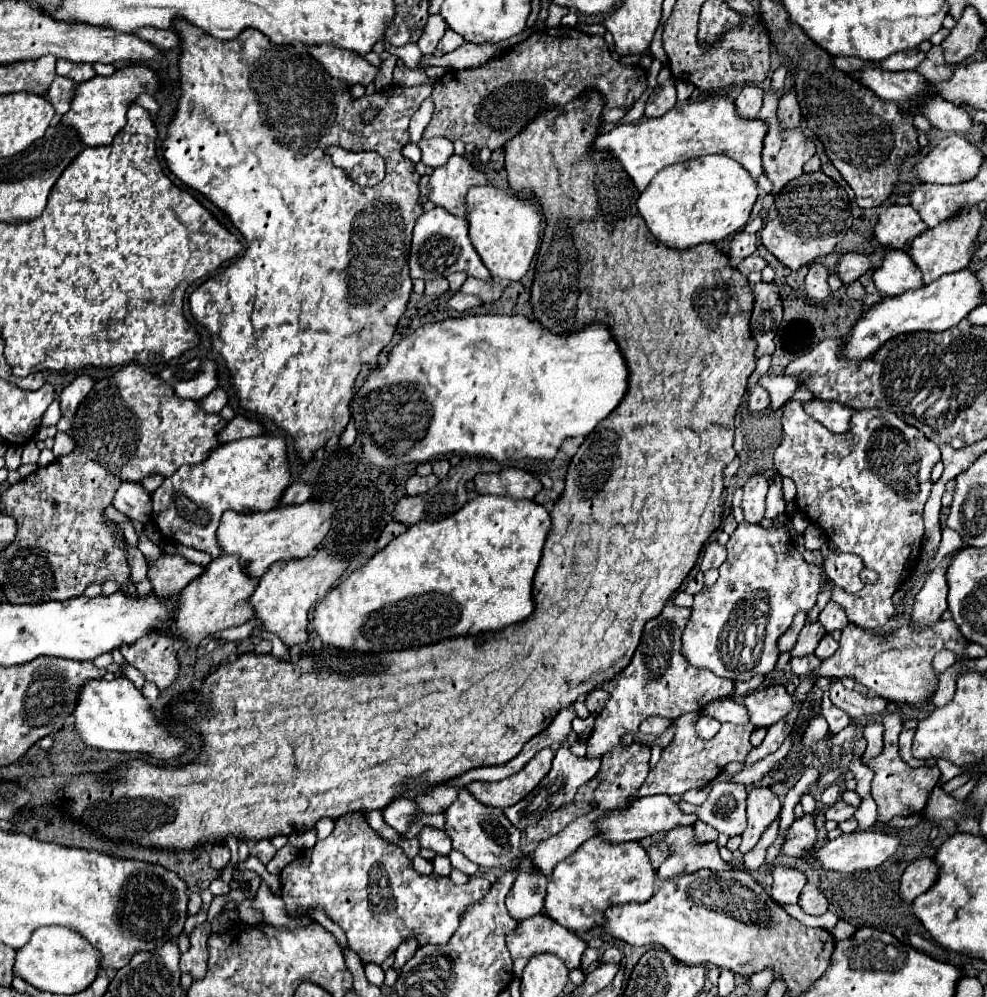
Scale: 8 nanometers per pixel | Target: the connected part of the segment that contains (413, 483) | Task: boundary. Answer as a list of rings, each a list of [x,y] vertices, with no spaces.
[[[431,473],[427,477],[421,477],[421,475],[413,475],[409,481],[407,481],[407,495],[423,495],[427,493],[431,487],[437,485],[437,475]]]

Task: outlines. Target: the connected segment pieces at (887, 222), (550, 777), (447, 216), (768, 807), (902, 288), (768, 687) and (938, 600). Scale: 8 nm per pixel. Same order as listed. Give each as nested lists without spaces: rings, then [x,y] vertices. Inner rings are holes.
[[[889,205],[879,213],[879,219],[873,225],[873,237],[881,245],[891,245],[901,249],[913,241],[927,227],[923,219],[909,205]]]
[[[559,747],[557,753],[555,753],[555,759],[553,759],[553,767],[551,771],[543,777],[543,781],[525,797],[521,799],[521,803],[517,805],[511,805],[509,809],[505,809],[505,817],[519,829],[519,831],[525,831],[529,825],[535,825],[541,821],[543,815],[547,813],[553,813],[557,807],[569,803],[573,799],[573,795],[577,793],[577,789],[587,783],[589,779],[593,779],[597,775],[601,767],[601,759],[587,759],[587,757],[577,757],[575,753],[571,753],[569,747]]]
[[[435,207],[427,213],[421,215],[415,223],[413,231],[413,243],[411,243],[411,259],[409,259],[409,269],[411,269],[411,279],[437,279],[437,277],[447,277],[455,271],[463,271],[471,277],[477,279],[491,279],[491,273],[479,259],[477,251],[471,245],[469,239],[469,223],[465,217],[455,217],[449,211]]]
[[[755,787],[747,797],[747,829],[741,835],[741,853],[751,851],[761,839],[763,831],[779,817],[781,801],[769,787]]]
[[[887,251],[881,269],[873,273],[873,281],[885,297],[893,297],[925,285],[921,271],[917,271],[917,265],[903,251]]]
[[[765,683],[747,695],[743,705],[755,727],[769,727],[791,711],[793,695],[789,695],[781,683]]]
[[[949,557],[943,559],[927,577],[925,585],[913,599],[913,625],[925,627],[933,625],[937,619],[941,619],[943,611],[947,609],[947,583],[945,583],[945,563],[949,563]]]

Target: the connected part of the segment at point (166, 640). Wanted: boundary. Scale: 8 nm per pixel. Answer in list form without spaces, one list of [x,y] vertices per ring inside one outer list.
[[[151,633],[139,639],[133,647],[121,647],[121,653],[129,665],[163,691],[179,675],[179,659],[173,643],[175,641],[169,635]]]

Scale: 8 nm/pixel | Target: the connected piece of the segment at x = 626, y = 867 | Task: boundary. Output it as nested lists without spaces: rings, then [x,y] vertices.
[[[593,837],[585,841],[573,855],[557,863],[545,895],[543,915],[563,925],[569,931],[585,933],[605,921],[603,913],[611,905],[645,903],[655,891],[655,871],[647,851],[639,841],[609,843],[607,839]]]

